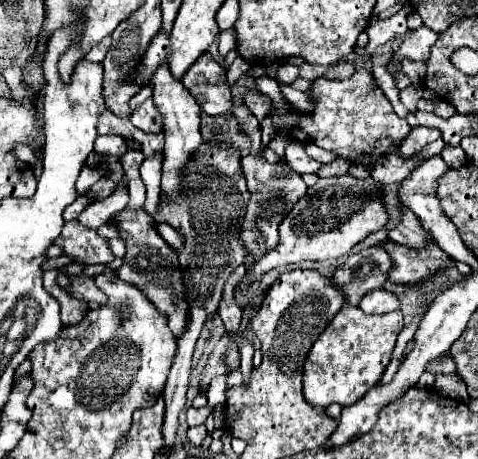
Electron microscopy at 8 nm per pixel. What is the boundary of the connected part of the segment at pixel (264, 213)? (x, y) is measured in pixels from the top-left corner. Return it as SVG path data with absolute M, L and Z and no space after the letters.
M247 155L241 159L241 171L247 179L247 187L251 193L251 201L243 221L243 245L247 253L259 259L265 251L271 251L277 241L277 225L285 219L285 215L293 209L293 205L307 193L307 187L299 173L291 171L287 165L271 165L261 155Z

